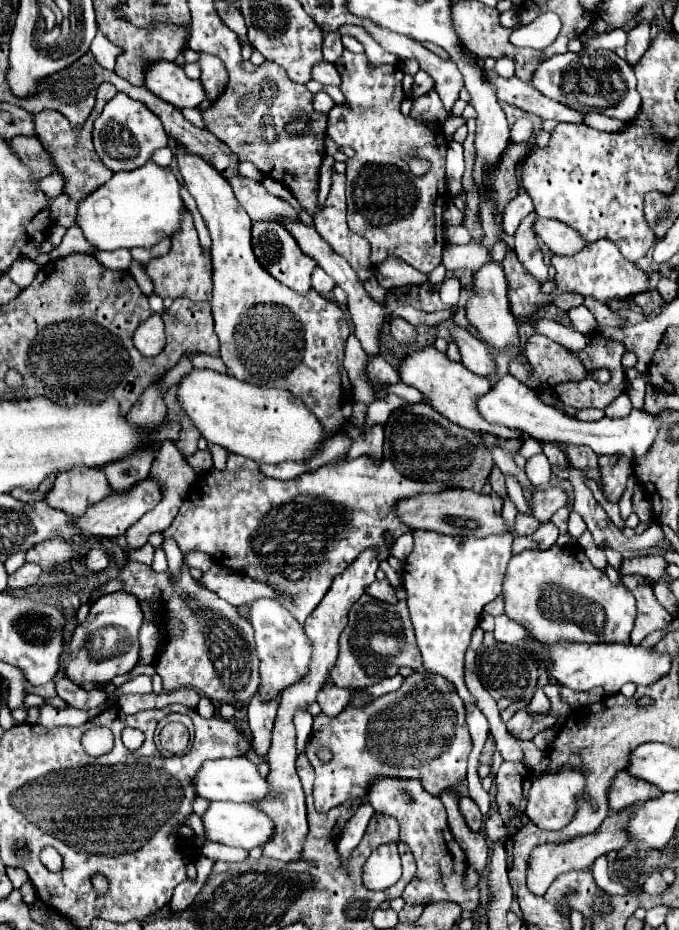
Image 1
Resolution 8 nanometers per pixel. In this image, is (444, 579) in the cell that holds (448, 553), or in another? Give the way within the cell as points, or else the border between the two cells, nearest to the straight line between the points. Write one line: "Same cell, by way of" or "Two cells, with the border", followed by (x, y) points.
Same cell, by way of (438, 562)

